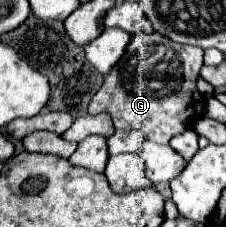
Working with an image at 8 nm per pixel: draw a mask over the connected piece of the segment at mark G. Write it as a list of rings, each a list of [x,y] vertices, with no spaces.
[[[159,32],[137,34],[123,58],[105,76],[103,86],[89,104],[89,114],[107,112],[115,130],[139,130],[149,140],[167,144],[205,110],[203,96],[195,88],[201,66],[203,48],[177,44]]]

